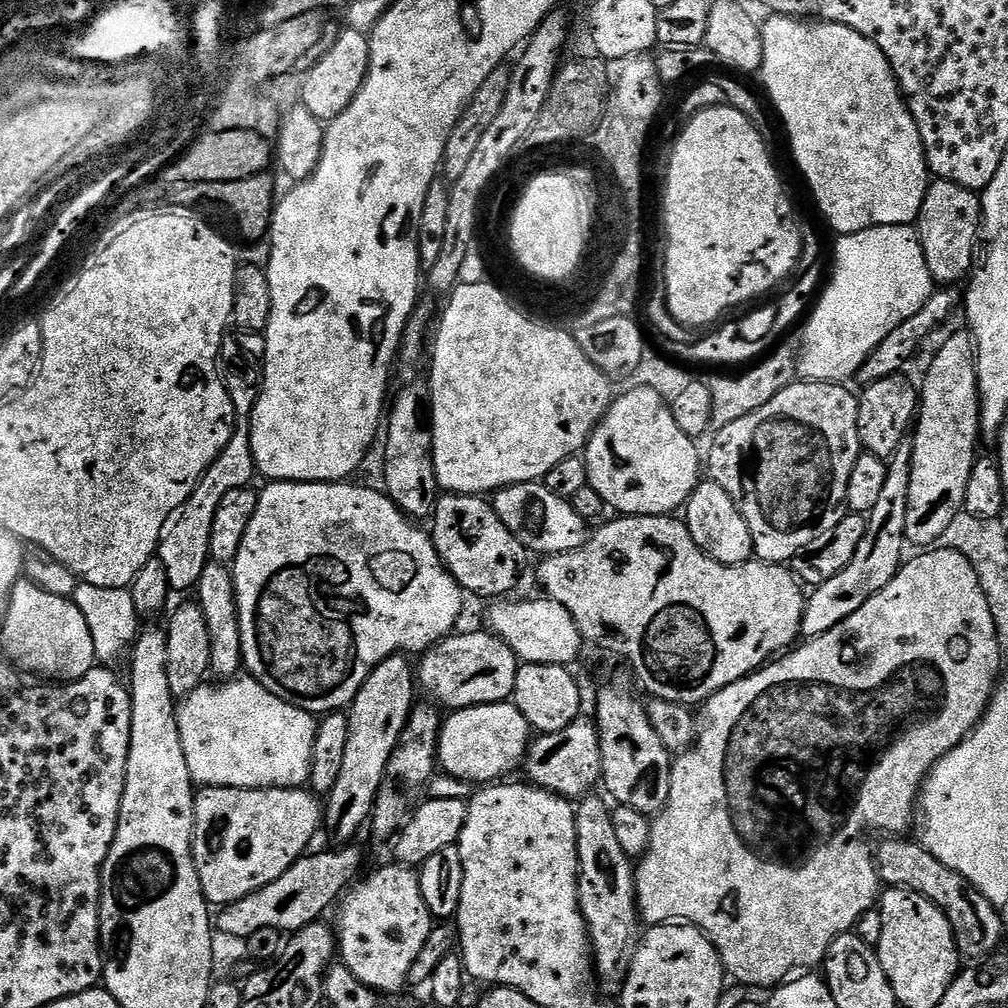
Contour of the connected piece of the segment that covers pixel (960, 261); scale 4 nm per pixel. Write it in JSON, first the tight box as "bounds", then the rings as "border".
{"bounds":[918,179,982,286],"border":[[[933,179],[928,186],[928,193],[922,202],[918,231],[922,250],[926,254],[926,266],[933,281],[940,286],[956,286],[971,273],[978,255],[978,229],[982,224],[982,200],[977,193],[958,186],[949,180]]]}

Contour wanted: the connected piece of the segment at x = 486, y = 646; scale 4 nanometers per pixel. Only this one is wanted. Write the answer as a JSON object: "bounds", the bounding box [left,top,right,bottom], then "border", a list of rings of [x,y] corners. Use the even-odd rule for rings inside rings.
{"bounds":[419,631,520,710],"border":[[[483,631],[468,632],[465,636],[453,634],[419,657],[419,687],[421,684],[437,705],[445,704],[446,709],[455,710],[507,701],[511,697],[520,664],[505,640],[491,631]]]}

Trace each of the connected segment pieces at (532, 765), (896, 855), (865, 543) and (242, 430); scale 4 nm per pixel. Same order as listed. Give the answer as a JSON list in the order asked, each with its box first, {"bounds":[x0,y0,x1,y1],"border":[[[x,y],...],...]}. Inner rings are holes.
[{"bounds":[522,718,601,798],"border":[[[581,718],[570,722],[566,730],[545,732],[537,735],[527,748],[522,763],[528,771],[527,779],[535,787],[545,788],[555,796],[583,798],[601,783],[600,774],[600,735],[591,719]]]},{"bounds":[874,838,1004,954],"border":[[[884,838],[877,848],[874,848],[874,859],[876,861],[876,872],[880,876],[880,883],[884,886],[893,888],[908,888],[912,892],[921,892],[926,898],[930,898],[930,902],[937,904],[946,914],[946,918],[950,922],[952,932],[956,935],[956,946],[961,953],[968,954],[972,944],[996,944],[1000,940],[1000,935],[1004,932],[1004,924],[1000,921],[1001,913],[992,907],[990,901],[982,898],[982,894],[978,894],[978,890],[974,890],[974,886],[970,886],[970,882],[966,882],[966,878],[962,878],[954,870],[950,870],[950,866],[942,866],[942,862],[938,862],[938,858],[934,858],[934,854],[930,854],[930,850],[926,850],[923,843],[912,840],[904,840],[908,838]]]},{"bounds":[800,439,912,638],"border":[[[911,439],[904,440],[902,446],[898,446],[898,450],[887,461],[887,465],[886,483],[882,486],[874,510],[867,513],[866,535],[858,545],[858,550],[854,550],[854,558],[850,558],[850,566],[834,574],[830,582],[819,585],[813,591],[816,593],[813,596],[811,593],[807,597],[804,617],[800,623],[801,633],[805,637],[815,638],[826,634],[834,626],[850,618],[854,610],[858,610],[870,598],[874,598],[878,590],[885,588],[896,577],[896,571],[905,559],[906,502],[910,496],[910,470],[912,469]]]},{"bounds":[158,422,257,593],"border":[[[244,422],[237,427],[230,438],[226,450],[218,454],[216,461],[206,470],[199,486],[190,494],[190,498],[180,509],[178,515],[165,528],[160,538],[158,558],[166,566],[166,578],[173,593],[195,589],[202,578],[202,570],[210,562],[208,551],[212,548],[212,527],[216,524],[216,515],[220,512],[220,503],[224,496],[244,488],[257,475],[256,459],[252,453],[252,425]]]}]

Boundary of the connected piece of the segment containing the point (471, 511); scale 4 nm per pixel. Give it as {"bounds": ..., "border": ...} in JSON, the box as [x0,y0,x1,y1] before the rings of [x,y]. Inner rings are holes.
{"bounds":[430,495,526,598],"border":[[[441,495],[437,499],[431,524],[430,535],[436,553],[465,593],[504,598],[519,582],[526,550],[522,542],[518,542],[518,538],[514,538],[514,534],[502,526],[502,518],[498,518],[484,496]]]}

